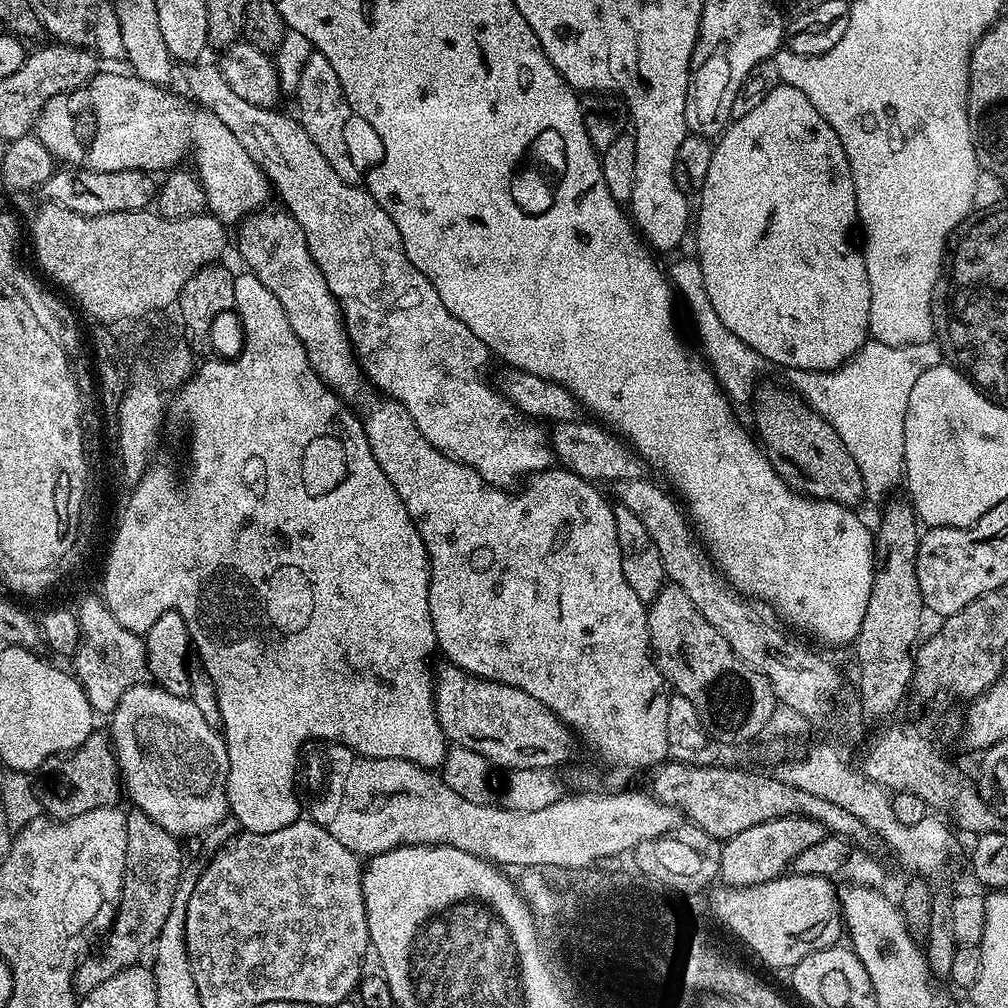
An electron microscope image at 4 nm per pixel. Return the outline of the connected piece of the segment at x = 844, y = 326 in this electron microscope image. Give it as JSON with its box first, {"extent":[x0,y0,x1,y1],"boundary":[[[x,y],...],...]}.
{"extent":[694,83,870,372],"boundary":[[[780,83],[766,99],[750,114],[735,117],[728,127],[720,133],[715,141],[710,171],[706,173],[706,182],[698,193],[700,209],[694,212],[694,236],[696,232],[696,256],[700,259],[698,274],[706,278],[706,294],[710,294],[710,306],[714,306],[722,323],[742,338],[746,346],[758,353],[761,361],[781,364],[787,370],[798,372],[828,372],[831,368],[841,368],[861,346],[868,343],[868,311],[870,310],[870,282],[866,274],[864,253],[859,247],[852,245],[852,227],[858,224],[856,215],[856,195],[854,194],[854,178],[850,174],[850,162],[846,158],[846,150],[842,150],[842,142],[838,134],[814,110],[814,105],[802,90],[794,86]]]}

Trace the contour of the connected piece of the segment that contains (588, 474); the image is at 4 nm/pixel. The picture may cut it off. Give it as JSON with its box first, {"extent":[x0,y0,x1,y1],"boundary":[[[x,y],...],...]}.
{"extent":[550,419,642,482],"boundary":[[[587,419],[556,422],[551,425],[550,443],[553,457],[569,472],[578,474],[583,480],[615,482],[641,475],[642,461],[631,447],[603,423]]]}

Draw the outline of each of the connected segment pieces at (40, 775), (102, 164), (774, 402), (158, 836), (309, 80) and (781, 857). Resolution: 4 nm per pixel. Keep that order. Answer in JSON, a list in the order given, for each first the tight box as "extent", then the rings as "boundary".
[{"extent":[34,734,122,820],"boundary":[[[93,734],[67,753],[65,760],[53,758],[45,761],[35,773],[34,787],[41,809],[53,820],[72,820],[78,814],[86,814],[86,810],[119,805],[122,781],[109,737]]]},{"extent":[34,71,274,226],"boundary":[[[97,71],[96,75],[72,92],[63,92],[40,111],[36,117],[34,134],[50,150],[50,154],[57,161],[74,168],[83,168],[89,172],[117,172],[118,170],[134,170],[149,174],[163,173],[165,170],[175,169],[185,163],[189,156],[191,167],[199,176],[206,202],[207,211],[216,216],[225,226],[239,225],[240,221],[251,212],[259,212],[265,207],[268,195],[273,195],[274,189],[268,181],[268,175],[260,168],[260,164],[234,138],[234,134],[207,108],[197,106],[191,99],[183,100],[180,96],[168,92],[167,87],[151,84],[140,80],[135,74],[123,76],[120,72]]]},{"extent":[754,388,865,506],"boundary":[[[768,388],[754,400],[755,431],[771,459],[772,468],[790,487],[806,496],[856,506],[859,500],[865,499],[858,462],[854,462],[850,450],[846,450],[846,442],[838,438],[838,430],[834,430],[834,426],[830,426],[830,422],[822,418],[803,396],[787,391]]]},{"extent":[72,807,182,997],"boundary":[[[133,807],[126,815],[126,850],[124,851],[124,879],[119,885],[120,905],[116,908],[116,917],[112,920],[112,929],[100,948],[97,960],[81,959],[76,966],[76,973],[72,975],[72,988],[77,997],[90,994],[94,986],[102,986],[106,978],[114,978],[122,970],[133,967],[136,960],[144,951],[151,949],[159,938],[160,931],[166,923],[166,916],[170,912],[171,900],[174,898],[175,887],[182,869],[180,862],[181,841],[176,836],[163,829],[158,822],[152,820],[140,808]]]},{"extent":[294,51,356,181],"boundary":[[[312,51],[310,58],[306,58],[306,66],[302,66],[302,78],[298,78],[298,86],[294,90],[296,104],[300,107],[298,119],[300,124],[310,134],[314,146],[322,150],[322,158],[330,162],[334,174],[338,178],[355,181],[356,164],[352,161],[352,152],[348,149],[348,116],[350,109],[346,102],[346,94],[342,90],[342,82],[338,82],[338,73],[334,66],[330,66],[326,54]]]},{"extent":[720,816,826,888],"boundary":[[[783,816],[750,826],[750,830],[742,830],[742,834],[734,834],[734,838],[723,841],[720,880],[733,888],[750,888],[767,880],[779,880],[804,850],[822,842],[825,835],[826,829],[808,816]]]}]

